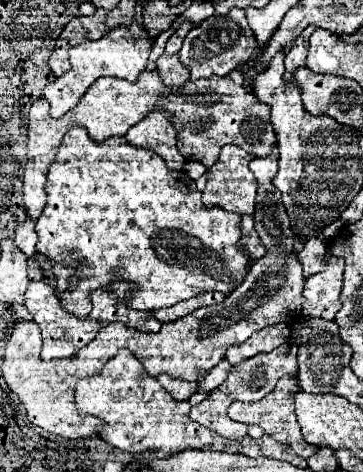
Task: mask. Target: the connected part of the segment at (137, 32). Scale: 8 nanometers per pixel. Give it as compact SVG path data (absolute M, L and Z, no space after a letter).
M136 19L128 25L114 27L98 41L86 41L78 47L72 47L70 49L72 69L68 73L64 73L62 77L58 77L54 83L46 85L44 93L42 93L42 97L50 103L50 115L54 119L58 119L66 111L70 111L80 101L84 91L100 77L118 77L118 79L126 79L126 81L134 83L138 79L138 75L146 69L150 47L152 47L152 41L150 41L148 33L136 23Z

